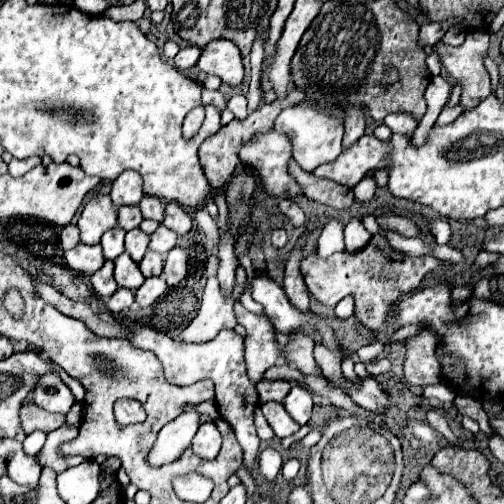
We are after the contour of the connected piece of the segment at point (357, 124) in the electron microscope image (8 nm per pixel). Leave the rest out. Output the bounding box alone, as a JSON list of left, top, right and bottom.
[342,108,366,150]

